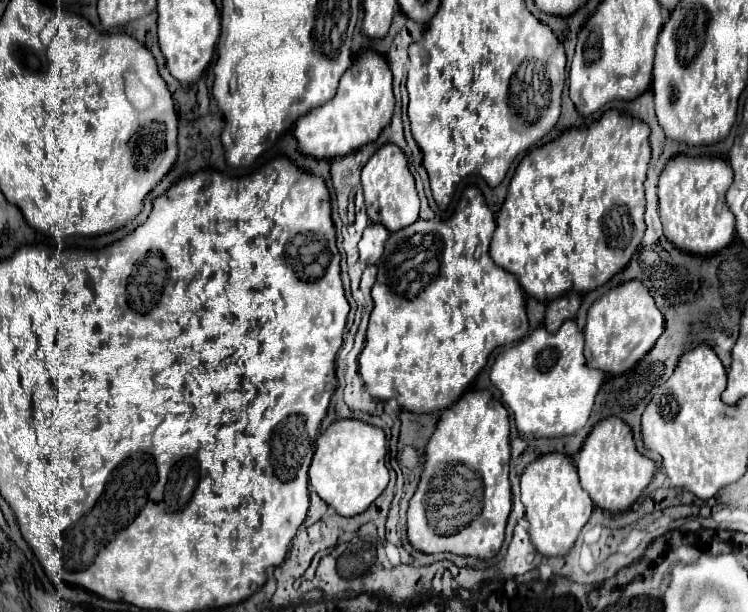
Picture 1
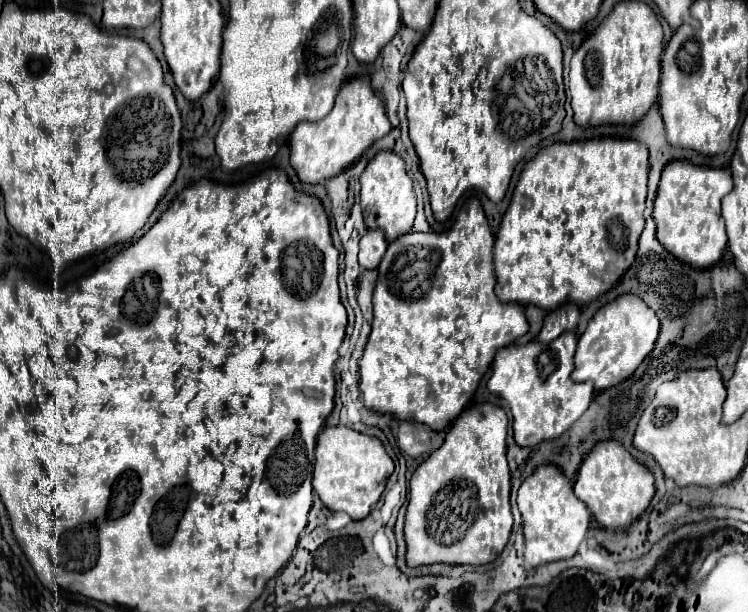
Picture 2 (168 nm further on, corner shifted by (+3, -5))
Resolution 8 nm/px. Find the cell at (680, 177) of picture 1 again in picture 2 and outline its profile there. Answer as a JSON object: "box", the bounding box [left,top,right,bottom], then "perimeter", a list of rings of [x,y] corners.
{"box":[654,161,732,269],"perimeter":[[[670,161],[660,177],[658,195],[654,201],[654,221],[658,241],[676,259],[704,269],[720,261],[726,249],[726,229],[720,215],[720,201],[732,191],[732,175],[726,169],[700,167],[688,161]]]}

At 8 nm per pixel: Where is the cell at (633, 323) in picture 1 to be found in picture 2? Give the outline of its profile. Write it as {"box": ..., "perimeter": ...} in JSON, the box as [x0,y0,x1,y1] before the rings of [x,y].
{"box":[574,295,660,391],"perimeter":[[[620,295],[612,303],[600,307],[596,315],[590,319],[588,329],[578,341],[578,349],[574,355],[574,381],[592,381],[596,391],[604,391],[608,387],[618,385],[628,379],[638,365],[652,353],[654,343],[658,339],[660,321],[656,313],[636,299],[636,295]]]}

